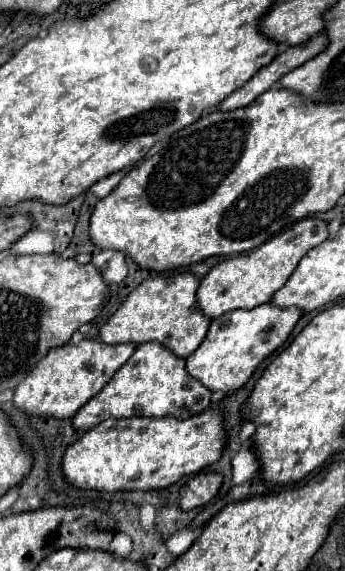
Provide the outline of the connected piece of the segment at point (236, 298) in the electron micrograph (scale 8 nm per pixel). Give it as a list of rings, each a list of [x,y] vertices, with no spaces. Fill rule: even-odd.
[[[304,218],[290,226],[288,230],[282,230],[276,236],[272,236],[262,246],[216,264],[200,282],[198,288],[200,310],[210,318],[218,318],[224,312],[236,308],[256,308],[260,304],[266,304],[274,296],[274,292],[278,292],[288,282],[290,274],[296,270],[298,262],[306,256],[306,252],[322,244],[326,238],[328,224],[324,220]]]

